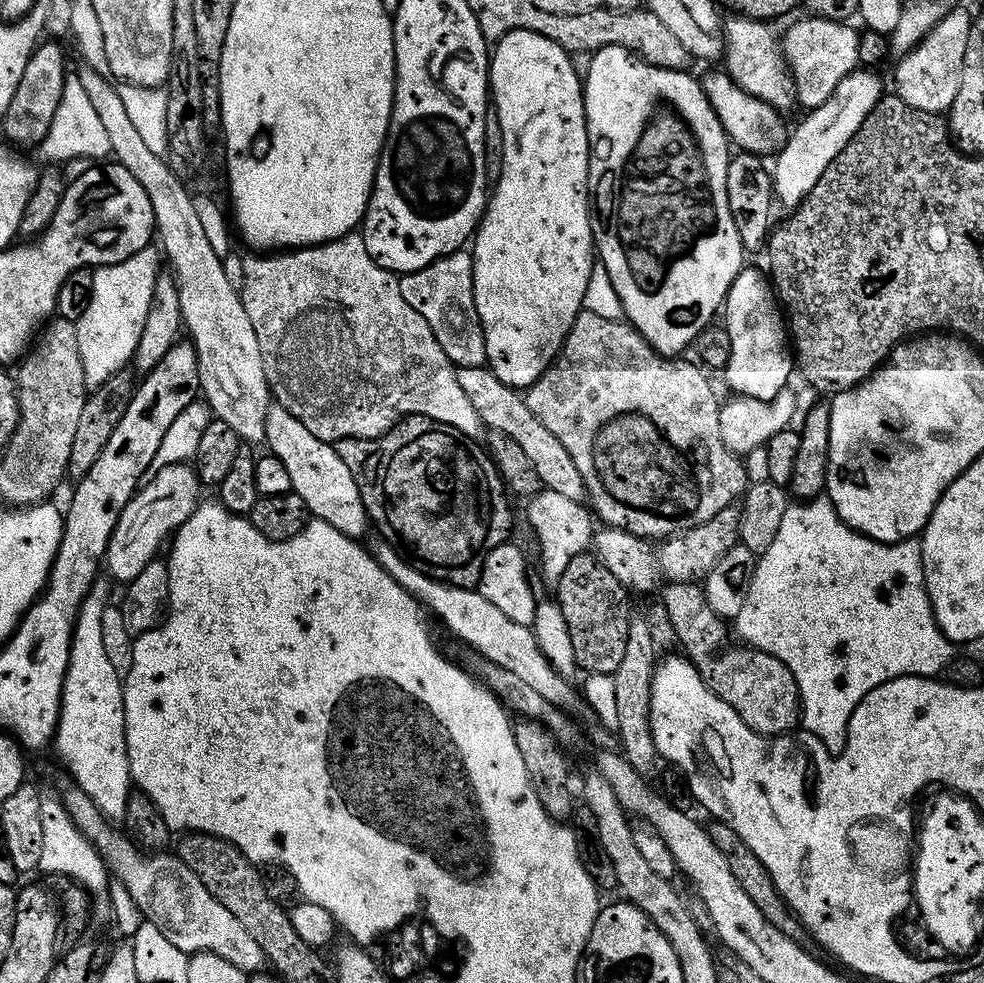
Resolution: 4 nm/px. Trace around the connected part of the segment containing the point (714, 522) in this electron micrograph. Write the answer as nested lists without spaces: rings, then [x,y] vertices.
[[[734,503],[723,507],[714,514],[709,521],[700,523],[696,527],[688,528],[687,531],[673,537],[667,537],[658,545],[653,541],[644,539],[643,536],[630,534],[621,528],[603,527],[593,533],[592,552],[596,559],[600,560],[614,578],[622,582],[629,591],[650,592],[664,578],[667,583],[689,583],[695,578],[703,578],[718,564],[719,559],[739,543],[741,530],[740,504]]]

